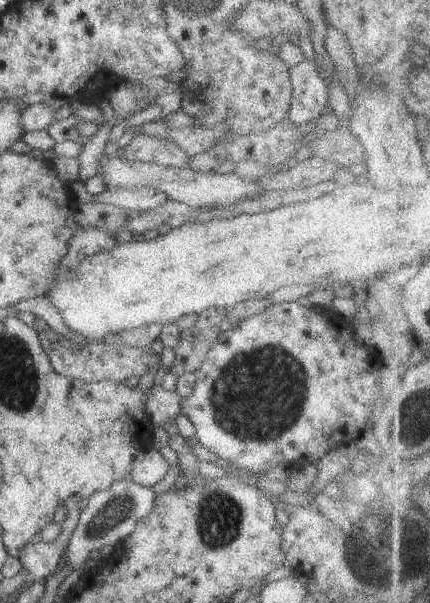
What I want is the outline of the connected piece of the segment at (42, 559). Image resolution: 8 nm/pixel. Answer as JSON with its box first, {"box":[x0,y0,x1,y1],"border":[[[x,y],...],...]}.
{"box":[18,496,81,581],"border":[[[69,496],[63,502],[68,513],[66,520],[61,524],[61,533],[55,542],[30,541],[23,546],[18,559],[34,581],[45,580],[57,570],[57,566],[61,562],[72,533],[79,521],[81,512],[81,509],[79,509],[80,498],[80,496]]]}

